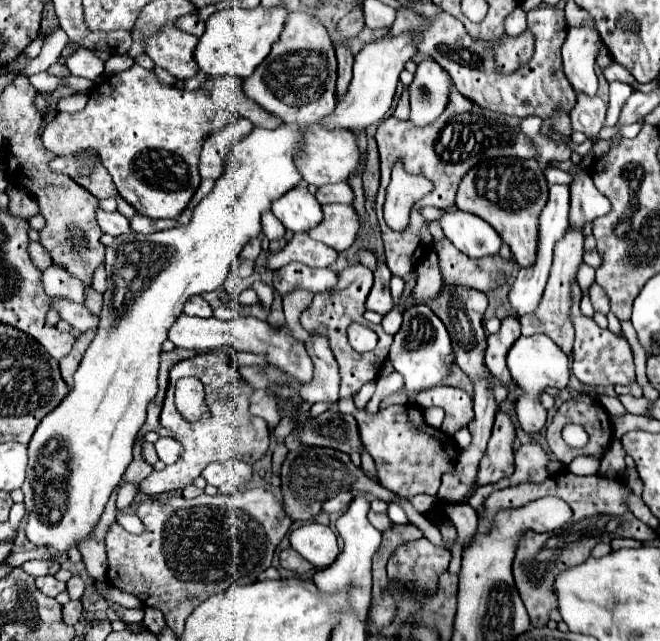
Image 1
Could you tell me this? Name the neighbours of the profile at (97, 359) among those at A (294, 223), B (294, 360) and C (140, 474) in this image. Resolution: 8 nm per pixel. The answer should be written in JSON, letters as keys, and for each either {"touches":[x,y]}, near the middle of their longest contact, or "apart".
{"A":{"touches":[281,196]},"B":{"touches":[172,324]},"C":{"touches":[125,470]}}

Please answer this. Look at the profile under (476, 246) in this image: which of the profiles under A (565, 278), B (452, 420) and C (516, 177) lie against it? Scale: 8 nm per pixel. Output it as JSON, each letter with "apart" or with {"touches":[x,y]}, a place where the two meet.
{"A":"apart","B":"apart","C":{"touches":[483,220]}}

